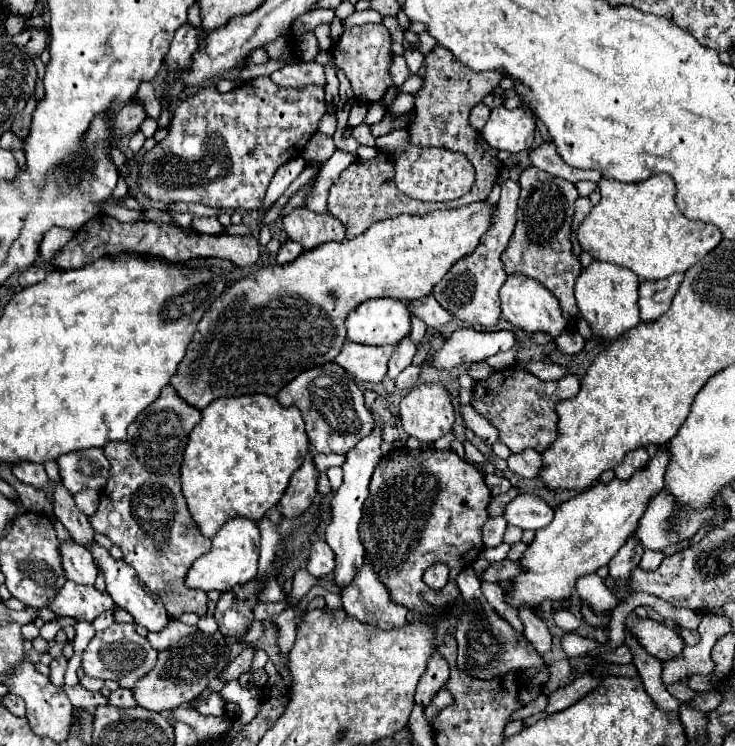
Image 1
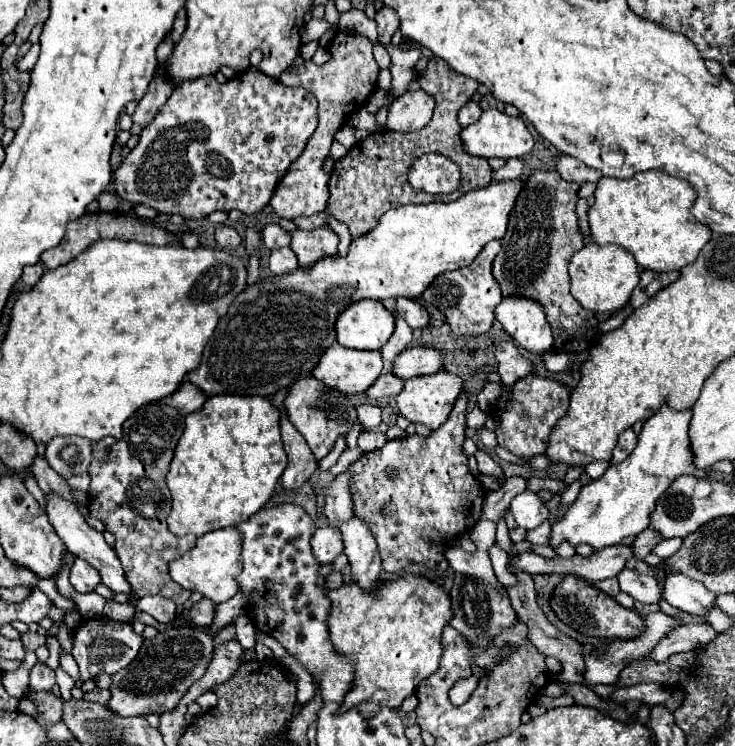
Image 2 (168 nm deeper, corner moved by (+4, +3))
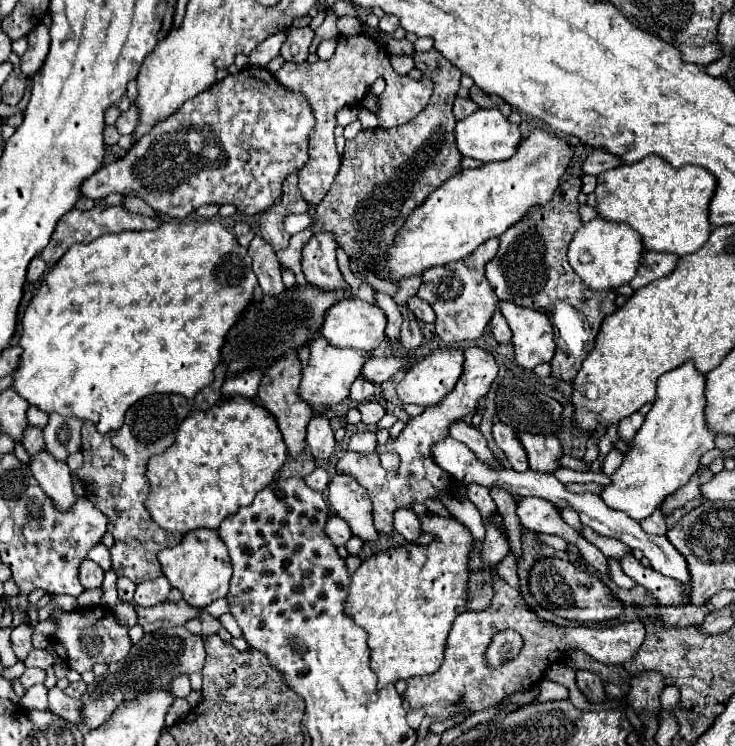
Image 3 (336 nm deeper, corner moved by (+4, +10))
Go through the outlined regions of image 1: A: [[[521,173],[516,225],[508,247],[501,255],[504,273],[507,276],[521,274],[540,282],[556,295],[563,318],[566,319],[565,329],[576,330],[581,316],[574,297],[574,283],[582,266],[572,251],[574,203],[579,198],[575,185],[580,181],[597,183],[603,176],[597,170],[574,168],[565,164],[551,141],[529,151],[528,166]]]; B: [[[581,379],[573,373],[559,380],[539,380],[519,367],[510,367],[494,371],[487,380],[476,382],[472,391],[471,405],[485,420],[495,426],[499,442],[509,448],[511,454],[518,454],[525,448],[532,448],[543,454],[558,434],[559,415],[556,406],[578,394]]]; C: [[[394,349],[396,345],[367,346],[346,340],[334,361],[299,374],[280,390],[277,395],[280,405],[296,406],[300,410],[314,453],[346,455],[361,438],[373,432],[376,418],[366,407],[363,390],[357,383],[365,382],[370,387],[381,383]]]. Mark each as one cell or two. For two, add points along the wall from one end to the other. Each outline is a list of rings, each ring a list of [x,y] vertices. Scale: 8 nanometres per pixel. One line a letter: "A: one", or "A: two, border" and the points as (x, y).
A: two, border (528, 165), (533, 165), (553, 176), (566, 179), (574, 185)
B: one
C: two, border (332, 361), (345, 371), (357, 382)

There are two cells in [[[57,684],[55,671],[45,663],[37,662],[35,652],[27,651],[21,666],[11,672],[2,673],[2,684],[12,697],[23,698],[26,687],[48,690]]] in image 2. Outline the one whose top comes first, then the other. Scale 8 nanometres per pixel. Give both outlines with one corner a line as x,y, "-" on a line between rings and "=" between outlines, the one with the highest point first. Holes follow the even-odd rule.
27,651
21,666
11,672
2,673
2,684
5,691
12,697
23,698
23,692
29,687
29,674
32,667
37,663
35,652
=
37,662
30,670
29,687
35,690
48,690
57,684
55,671
45,663

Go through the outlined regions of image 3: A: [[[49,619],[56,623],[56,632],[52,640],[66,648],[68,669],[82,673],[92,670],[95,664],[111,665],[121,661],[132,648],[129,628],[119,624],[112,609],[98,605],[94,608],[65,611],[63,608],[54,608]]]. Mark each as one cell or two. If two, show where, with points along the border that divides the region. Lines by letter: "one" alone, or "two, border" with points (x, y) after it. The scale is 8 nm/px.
A: one

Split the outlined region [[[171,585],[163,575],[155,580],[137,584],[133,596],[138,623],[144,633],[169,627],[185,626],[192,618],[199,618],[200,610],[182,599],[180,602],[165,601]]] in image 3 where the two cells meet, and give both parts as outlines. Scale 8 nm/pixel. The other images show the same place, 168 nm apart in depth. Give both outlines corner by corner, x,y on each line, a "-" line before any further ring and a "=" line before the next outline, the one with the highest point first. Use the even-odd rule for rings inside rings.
163,575
155,580
137,584
133,596
133,603
137,606
150,607
166,600
171,585
=
182,599
180,602
164,601
150,607
135,605
138,623
144,633
151,633
169,627
185,626
192,618
199,618
200,610

